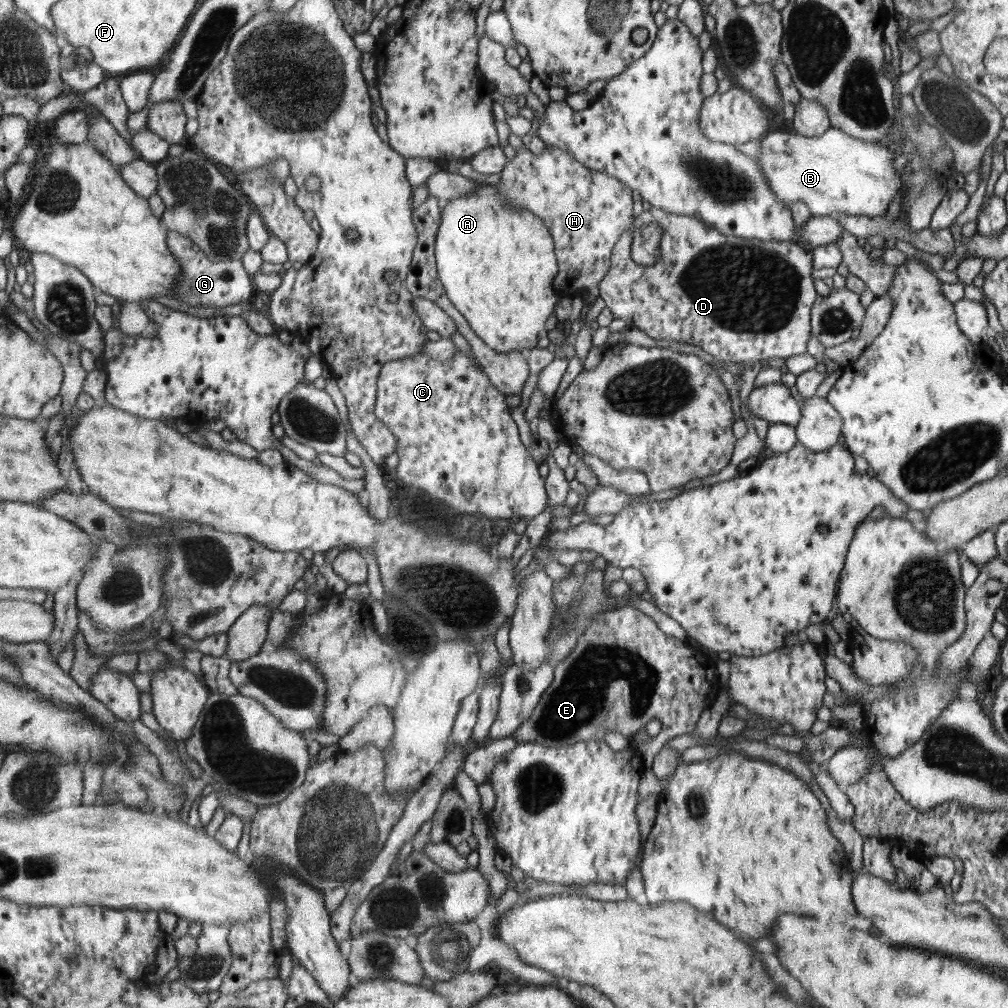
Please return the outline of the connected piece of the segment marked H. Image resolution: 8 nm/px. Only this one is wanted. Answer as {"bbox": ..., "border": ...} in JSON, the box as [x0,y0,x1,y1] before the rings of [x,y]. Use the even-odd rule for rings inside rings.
{"bbox":[496,145,634,295],"border":[[[545,145],[544,151],[538,155],[526,147],[516,149],[514,159],[508,160],[496,186],[500,194],[504,194],[504,200],[508,204],[512,202],[516,209],[530,210],[547,223],[551,236],[555,239],[556,259],[559,264],[555,288],[560,290],[562,295],[581,295],[598,288],[599,282],[610,272],[610,254],[614,253],[615,245],[628,230],[634,231],[633,190],[630,190],[627,184],[622,184],[615,175],[593,171],[572,153],[552,145]]]}

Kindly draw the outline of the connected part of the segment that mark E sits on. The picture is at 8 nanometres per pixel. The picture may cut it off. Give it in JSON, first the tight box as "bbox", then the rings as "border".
{"bbox":[511,603,712,763],"border":[[[625,603],[600,613],[591,621],[584,634],[578,638],[574,650],[554,668],[555,680],[540,697],[532,717],[511,736],[519,743],[530,742],[548,747],[571,746],[579,741],[604,741],[608,730],[619,732],[630,739],[638,730],[644,729],[650,720],[656,718],[662,724],[661,732],[652,738],[650,746],[643,749],[646,760],[651,763],[652,757],[670,740],[694,733],[704,710],[704,700],[712,692],[712,688],[704,688],[704,684],[708,684],[708,678],[706,666],[702,666],[700,656],[694,650],[686,648],[684,641],[678,642],[674,637],[666,635],[652,617]]]}

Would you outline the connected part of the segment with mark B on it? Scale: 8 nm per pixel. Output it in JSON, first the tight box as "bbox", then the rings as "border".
{"bbox":[758,127,906,218],"border":[[[830,127],[817,137],[807,137],[786,131],[774,131],[760,139],[760,155],[758,163],[764,170],[764,178],[768,178],[768,186],[776,194],[783,206],[791,207],[794,202],[804,202],[811,216],[836,217],[836,214],[848,216],[868,216],[868,218],[886,215],[894,198],[904,194],[906,183],[902,174],[894,171],[894,157],[898,152],[891,152],[888,146],[878,142],[861,141],[842,130]]]}

